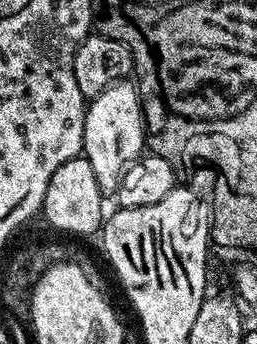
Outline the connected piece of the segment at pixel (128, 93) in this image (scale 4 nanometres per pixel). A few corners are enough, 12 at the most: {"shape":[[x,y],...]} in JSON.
{"shape":[[130,82],[89,101],[82,152],[103,194],[143,155]]}

